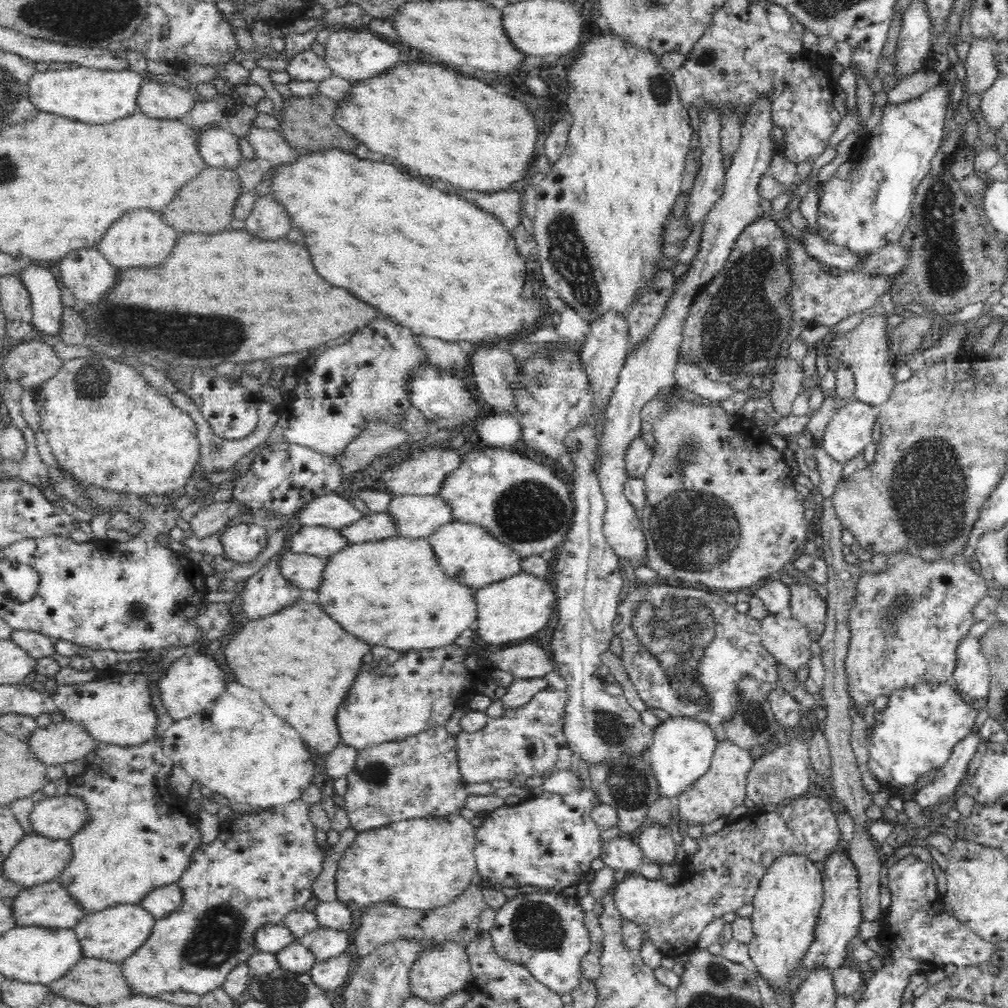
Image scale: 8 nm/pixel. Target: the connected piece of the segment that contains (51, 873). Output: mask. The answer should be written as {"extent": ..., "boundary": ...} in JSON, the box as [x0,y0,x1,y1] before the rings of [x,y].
{"extent":[2,832,74,887],"boundary":[[[36,832],[27,834],[4,862],[2,869],[4,874],[15,883],[31,887],[40,883],[58,879],[73,861],[74,852],[70,840],[53,839]]]}

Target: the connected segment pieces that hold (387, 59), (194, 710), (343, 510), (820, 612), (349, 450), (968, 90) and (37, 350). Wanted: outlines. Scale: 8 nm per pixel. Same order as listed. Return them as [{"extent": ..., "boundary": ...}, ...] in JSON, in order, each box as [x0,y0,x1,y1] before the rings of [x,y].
[{"extent":[324,28,404,83],"boundary":[[[340,28],[331,30],[330,36],[325,42],[324,59],[336,76],[351,83],[370,81],[370,78],[384,76],[396,66],[400,66],[402,62],[404,63],[404,58],[400,54],[400,47],[393,41],[370,31],[345,32]]]},{"extent":[158,653,228,721],"boundary":[[[207,653],[183,655],[177,659],[161,675],[158,686],[160,698],[173,720],[179,721],[201,713],[206,706],[213,704],[224,693],[228,686],[228,668],[222,668],[218,662]]]},{"extent":[297,492,367,529],"boundary":[[[336,492],[316,498],[302,506],[297,513],[301,527],[325,526],[331,529],[352,526],[354,522],[367,516],[362,510],[358,510],[352,501],[336,495]]]},{"extent":[789,585,827,643],"boundary":[[[807,585],[789,586],[792,594],[791,617],[806,626],[814,642],[820,643],[827,622],[827,602],[816,589]]]},{"extent":[339,422,410,477],"boundary":[[[370,422],[360,438],[354,438],[339,458],[344,477],[362,473],[376,455],[391,455],[410,438],[402,426],[390,426],[387,422]]]},{"extent":[963,38,1000,99],"boundary":[[[973,38],[968,60],[963,67],[963,92],[966,99],[972,94],[981,96],[992,88],[1000,75],[993,51],[996,46],[989,38]]]},{"extent":[1,338,66,391],"boundary":[[[35,338],[24,343],[12,343],[12,350],[2,360],[1,371],[5,373],[7,381],[20,383],[23,390],[35,391],[45,380],[56,376],[65,362],[66,360],[58,357],[56,350],[50,344]]]}]

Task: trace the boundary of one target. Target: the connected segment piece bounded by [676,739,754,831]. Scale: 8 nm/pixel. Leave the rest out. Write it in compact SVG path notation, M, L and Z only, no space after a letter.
M728 739L718 741L708 772L698 778L688 792L676 799L677 820L686 822L689 831L693 831L697 826L708 826L718 818L727 818L730 812L742 806L747 798L747 778L753 764L754 759L749 750L736 746Z

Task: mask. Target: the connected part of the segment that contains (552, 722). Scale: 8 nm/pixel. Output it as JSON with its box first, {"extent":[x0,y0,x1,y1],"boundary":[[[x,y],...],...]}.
{"extent":[457,685,573,784],"boundary":[[[548,685],[542,692],[526,704],[526,707],[505,710],[500,718],[490,718],[486,728],[478,732],[468,733],[462,731],[457,740],[457,757],[459,771],[463,781],[467,784],[480,784],[480,782],[494,782],[494,780],[516,780],[526,776],[528,778],[550,778],[560,770],[570,770],[573,752],[568,748],[563,726],[565,724],[565,706],[569,696],[567,691],[555,690]]]}

